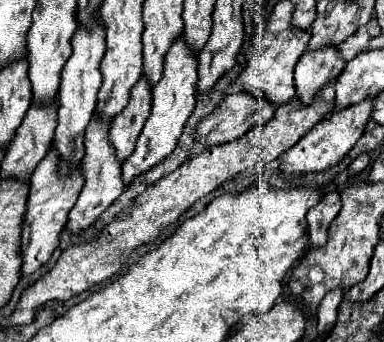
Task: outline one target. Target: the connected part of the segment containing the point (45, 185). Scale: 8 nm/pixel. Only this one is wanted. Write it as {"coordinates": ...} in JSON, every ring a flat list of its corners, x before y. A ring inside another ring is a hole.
{"coordinates":[[50,149,46,161,34,169,34,177,30,177,30,193,26,199,26,213,22,223,22,277,30,277,36,273,54,253,60,243,60,231,68,221,68,213,76,203,76,197,84,185,80,171,76,169,72,175,60,177,56,173,56,157,54,149]]}

